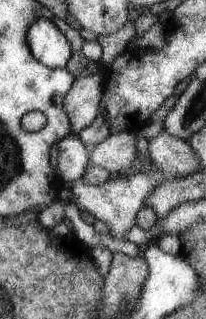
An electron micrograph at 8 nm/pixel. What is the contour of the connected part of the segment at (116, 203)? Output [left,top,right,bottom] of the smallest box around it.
[70,168,165,239]

